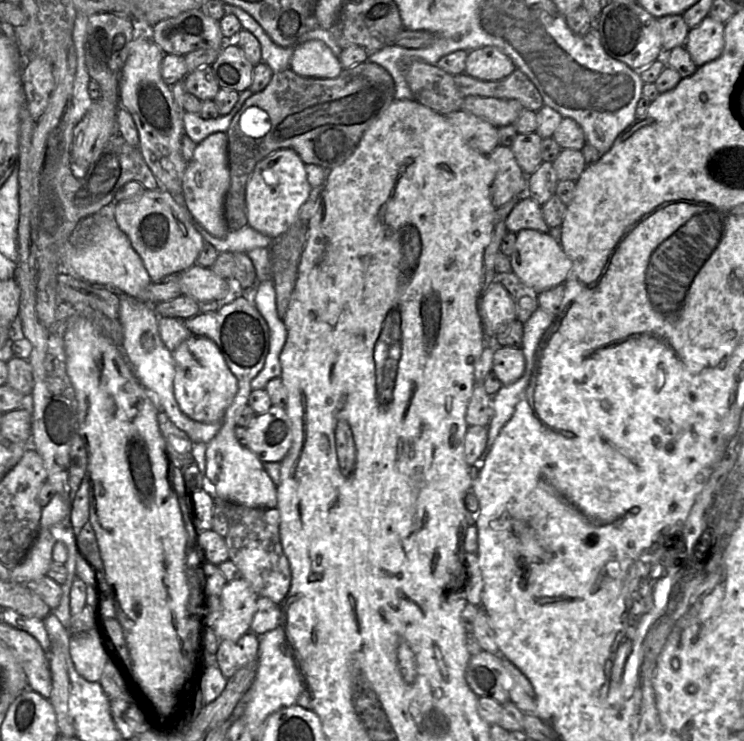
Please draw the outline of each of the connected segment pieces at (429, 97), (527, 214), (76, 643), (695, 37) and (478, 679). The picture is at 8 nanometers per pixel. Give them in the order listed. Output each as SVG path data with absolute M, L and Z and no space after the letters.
M413 61L405 78L414 99L430 109L447 115L462 109L464 98L456 86L454 76L436 65Z
M523 195L506 219L507 230L516 234L524 229L549 233L550 227L544 219L542 206Z
M96 631L72 633L69 652L78 674L89 682L99 682L108 659Z
M706 16L688 32L684 47L697 67L718 58L724 49L725 24Z
M488 651L469 657L465 678L478 698L492 698L500 704L510 701L510 675L503 659Z

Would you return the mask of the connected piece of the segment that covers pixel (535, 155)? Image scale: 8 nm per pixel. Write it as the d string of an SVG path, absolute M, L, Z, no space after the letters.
M536 132L518 133L510 146L519 166L527 176L533 174L543 163L542 140Z

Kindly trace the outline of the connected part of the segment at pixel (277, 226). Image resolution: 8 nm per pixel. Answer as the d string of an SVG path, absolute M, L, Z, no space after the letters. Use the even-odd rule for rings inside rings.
M279 149L259 161L246 186L246 210L248 226L256 231L277 239L297 220L303 204L308 200L310 185L305 163L292 149Z

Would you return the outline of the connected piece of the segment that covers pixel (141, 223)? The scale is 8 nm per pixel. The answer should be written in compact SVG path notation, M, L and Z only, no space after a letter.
M146 190L138 200L115 201L113 217L140 256L152 282L196 264L205 240L166 190Z

